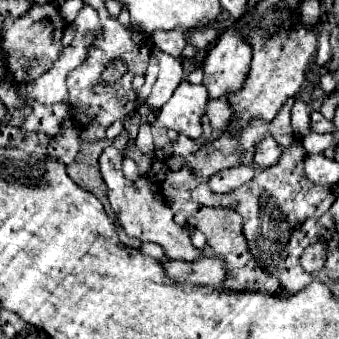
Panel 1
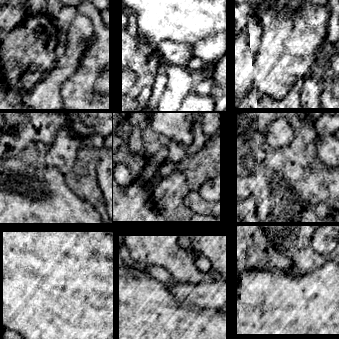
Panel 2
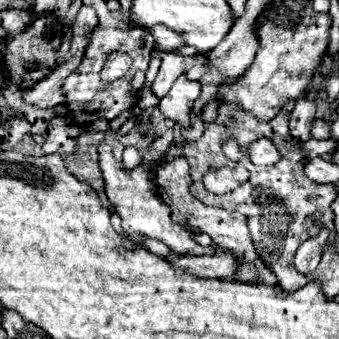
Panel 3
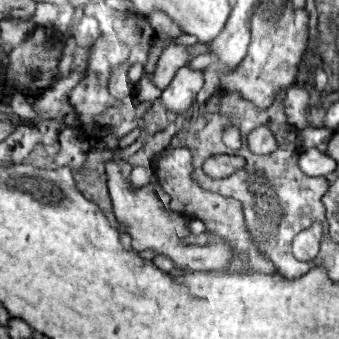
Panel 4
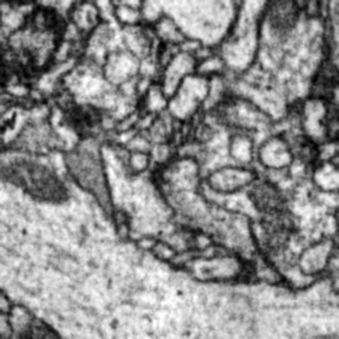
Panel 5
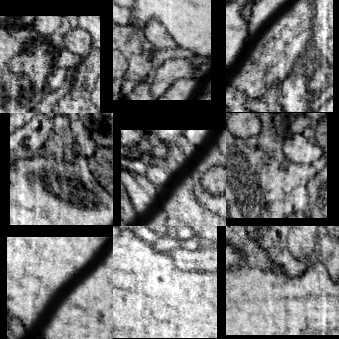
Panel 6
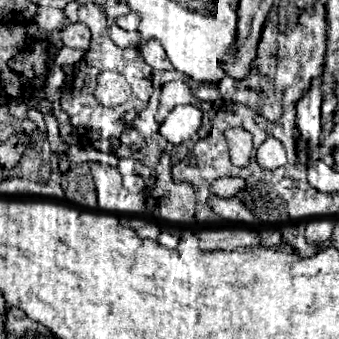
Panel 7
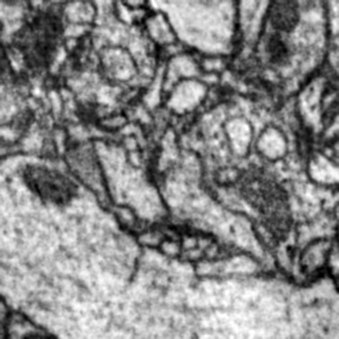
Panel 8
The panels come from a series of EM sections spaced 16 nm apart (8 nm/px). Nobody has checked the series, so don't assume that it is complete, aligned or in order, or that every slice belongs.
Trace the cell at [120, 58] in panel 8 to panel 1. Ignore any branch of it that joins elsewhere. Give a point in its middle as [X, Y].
[116, 71]

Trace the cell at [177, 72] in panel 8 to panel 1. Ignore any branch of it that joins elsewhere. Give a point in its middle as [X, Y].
[171, 71]

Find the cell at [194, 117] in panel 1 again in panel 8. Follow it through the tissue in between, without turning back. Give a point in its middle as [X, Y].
[187, 96]

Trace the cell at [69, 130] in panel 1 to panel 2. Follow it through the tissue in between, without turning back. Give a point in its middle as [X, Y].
[62, 155]

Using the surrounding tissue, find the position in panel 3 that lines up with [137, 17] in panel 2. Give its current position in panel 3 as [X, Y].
[130, 1]

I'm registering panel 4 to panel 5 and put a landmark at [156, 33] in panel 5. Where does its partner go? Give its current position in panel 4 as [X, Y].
[148, 22]

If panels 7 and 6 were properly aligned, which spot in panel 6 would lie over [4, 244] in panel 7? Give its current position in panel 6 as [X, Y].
[25, 274]

